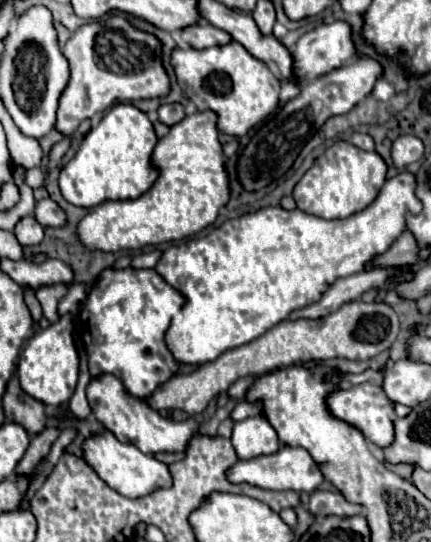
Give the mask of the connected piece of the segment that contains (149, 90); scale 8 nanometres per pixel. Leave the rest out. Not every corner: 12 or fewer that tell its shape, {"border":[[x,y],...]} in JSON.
{"border":[[122,16],[62,48],[70,80],[56,130],[116,102],[166,96],[160,42]]}

